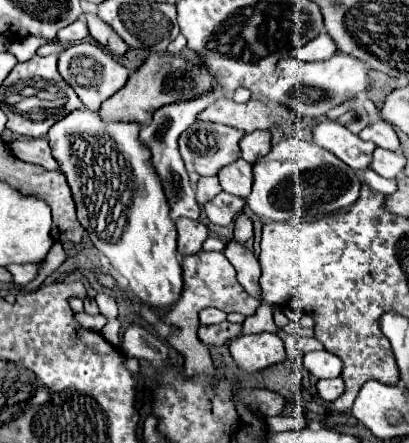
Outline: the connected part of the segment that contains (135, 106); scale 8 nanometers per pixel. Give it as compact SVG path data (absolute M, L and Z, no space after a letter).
M154 53L150 55L126 81L122 89L118 89L112 97L108 97L102 107L100 115L108 117L108 121L124 119L124 121L138 121L146 125L152 121L152 115L160 105L172 105L176 101L190 101L204 93L208 93L214 85L214 77L206 67L200 67L180 55L172 53Z

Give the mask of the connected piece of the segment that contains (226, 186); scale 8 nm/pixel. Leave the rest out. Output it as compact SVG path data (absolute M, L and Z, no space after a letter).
M238 159L230 167L224 167L218 173L218 179L220 179L222 191L246 199L252 187L252 165L244 159Z

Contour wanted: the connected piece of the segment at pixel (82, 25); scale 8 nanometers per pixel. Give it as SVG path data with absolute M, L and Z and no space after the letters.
M80 17L80 19L76 19L72 25L60 29L58 41L60 41L60 43L78 43L78 41L84 41L88 35L90 35L88 25L86 25L86 21Z

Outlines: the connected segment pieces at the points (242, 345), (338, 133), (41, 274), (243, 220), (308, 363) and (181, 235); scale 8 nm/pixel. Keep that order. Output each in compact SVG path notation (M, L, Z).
M274 333L240 335L230 341L230 355L246 373L256 373L284 361L282 339Z
M320 121L312 127L312 141L338 159L348 163L354 171L366 169L372 161L372 153L376 145L372 141L362 141L358 135L350 133L338 121Z
M56 241L56 243L52 245L52 249L50 249L46 261L40 265L38 275L36 275L30 283L26 283L24 287L20 287L20 289L22 289L22 291L36 291L36 289L42 285L42 281L44 281L52 271L56 271L64 261L66 261L66 251L64 251L62 243Z
M240 211L238 219L234 221L234 239L246 243L252 235L254 235L252 233L252 221L250 221L250 217L246 213Z
M312 351L304 355L304 367L316 379L334 379L342 373L342 361L328 351Z
M178 219L176 229L178 229L178 251L182 255L198 253L208 237L206 225L192 219Z

